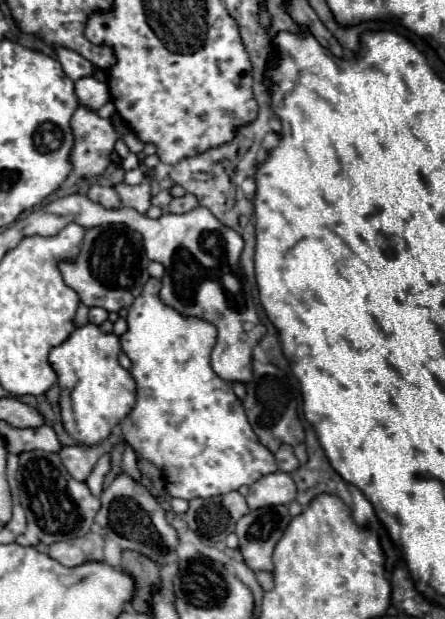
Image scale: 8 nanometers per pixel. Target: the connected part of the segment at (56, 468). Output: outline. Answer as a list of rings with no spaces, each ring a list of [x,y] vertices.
[[[27,451],[19,455],[17,481],[21,491],[21,505],[27,513],[27,529],[17,537],[19,545],[51,545],[55,541],[71,541],[83,537],[101,507],[101,501],[91,495],[89,487],[81,481],[75,481],[57,453],[45,451]]]

